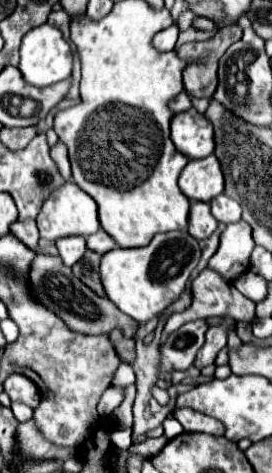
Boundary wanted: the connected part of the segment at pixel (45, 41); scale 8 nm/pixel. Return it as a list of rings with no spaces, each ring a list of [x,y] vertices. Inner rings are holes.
[[[49,23],[29,31],[19,49],[19,65],[17,69],[21,71],[23,79],[35,87],[47,87],[53,83],[59,83],[71,75],[73,69],[73,57],[71,57],[71,45],[63,39],[61,31]]]

